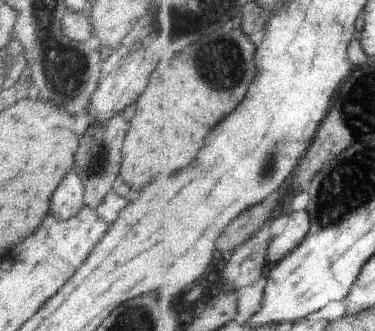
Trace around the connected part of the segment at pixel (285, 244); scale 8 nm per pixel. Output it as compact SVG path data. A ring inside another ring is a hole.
M299 210L289 213L289 221L285 230L273 239L269 249L269 259L271 266L275 266L282 262L292 251L306 241L312 229L313 219L310 217L310 212Z

